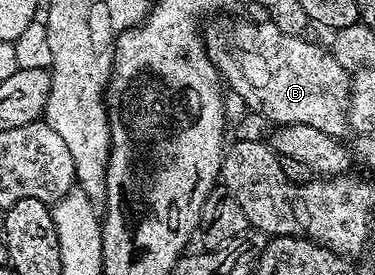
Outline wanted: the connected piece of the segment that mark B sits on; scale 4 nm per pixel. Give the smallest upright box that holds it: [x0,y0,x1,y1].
[203,17,351,137]

